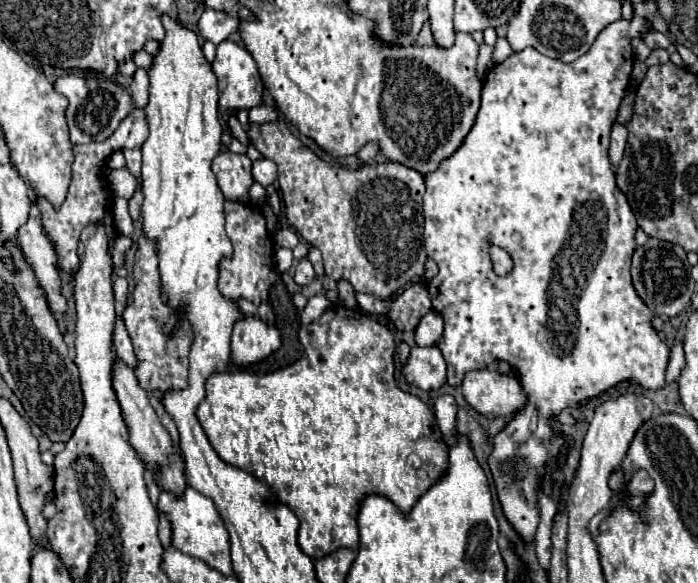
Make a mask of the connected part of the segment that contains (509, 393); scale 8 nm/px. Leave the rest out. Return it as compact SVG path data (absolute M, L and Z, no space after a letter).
M491 370L467 372L461 390L467 404L487 420L513 414L525 404L525 394L517 378Z

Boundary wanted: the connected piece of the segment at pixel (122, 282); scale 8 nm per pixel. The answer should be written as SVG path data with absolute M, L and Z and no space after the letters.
M116 277L113 281L113 293L117 303L126 306L129 292L128 287L129 285L126 278Z

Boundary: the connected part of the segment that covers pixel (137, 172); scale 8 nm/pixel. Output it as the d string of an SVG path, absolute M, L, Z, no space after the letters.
M125 149L123 155L126 167L138 179L141 179L142 154L140 149Z

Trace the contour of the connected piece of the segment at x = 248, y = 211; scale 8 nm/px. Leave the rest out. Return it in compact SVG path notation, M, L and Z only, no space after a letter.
M225 202L225 232L233 244L233 256L223 258L219 262L219 292L227 300L239 300L247 298L255 306L259 306L267 294L271 284L279 278L271 264L271 254L267 252L267 228L265 228L265 218L259 208L253 204L241 204L241 202Z

